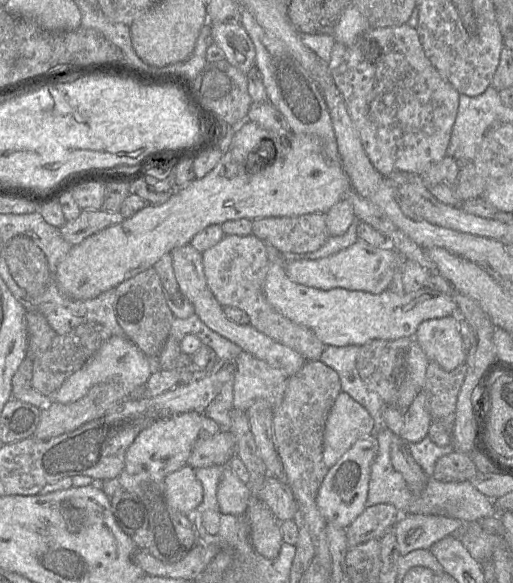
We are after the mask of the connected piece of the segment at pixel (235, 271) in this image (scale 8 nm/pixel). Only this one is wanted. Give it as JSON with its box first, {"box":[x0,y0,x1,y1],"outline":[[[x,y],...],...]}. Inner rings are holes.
{"box":[202,235,325,361],"outline":[[[225,235],[215,246],[202,253],[207,284],[217,301],[244,311],[250,325],[277,342],[290,347],[307,361],[319,361],[325,345],[307,327],[296,324],[276,311],[266,300],[263,286],[269,269],[266,244],[254,236]]]}

